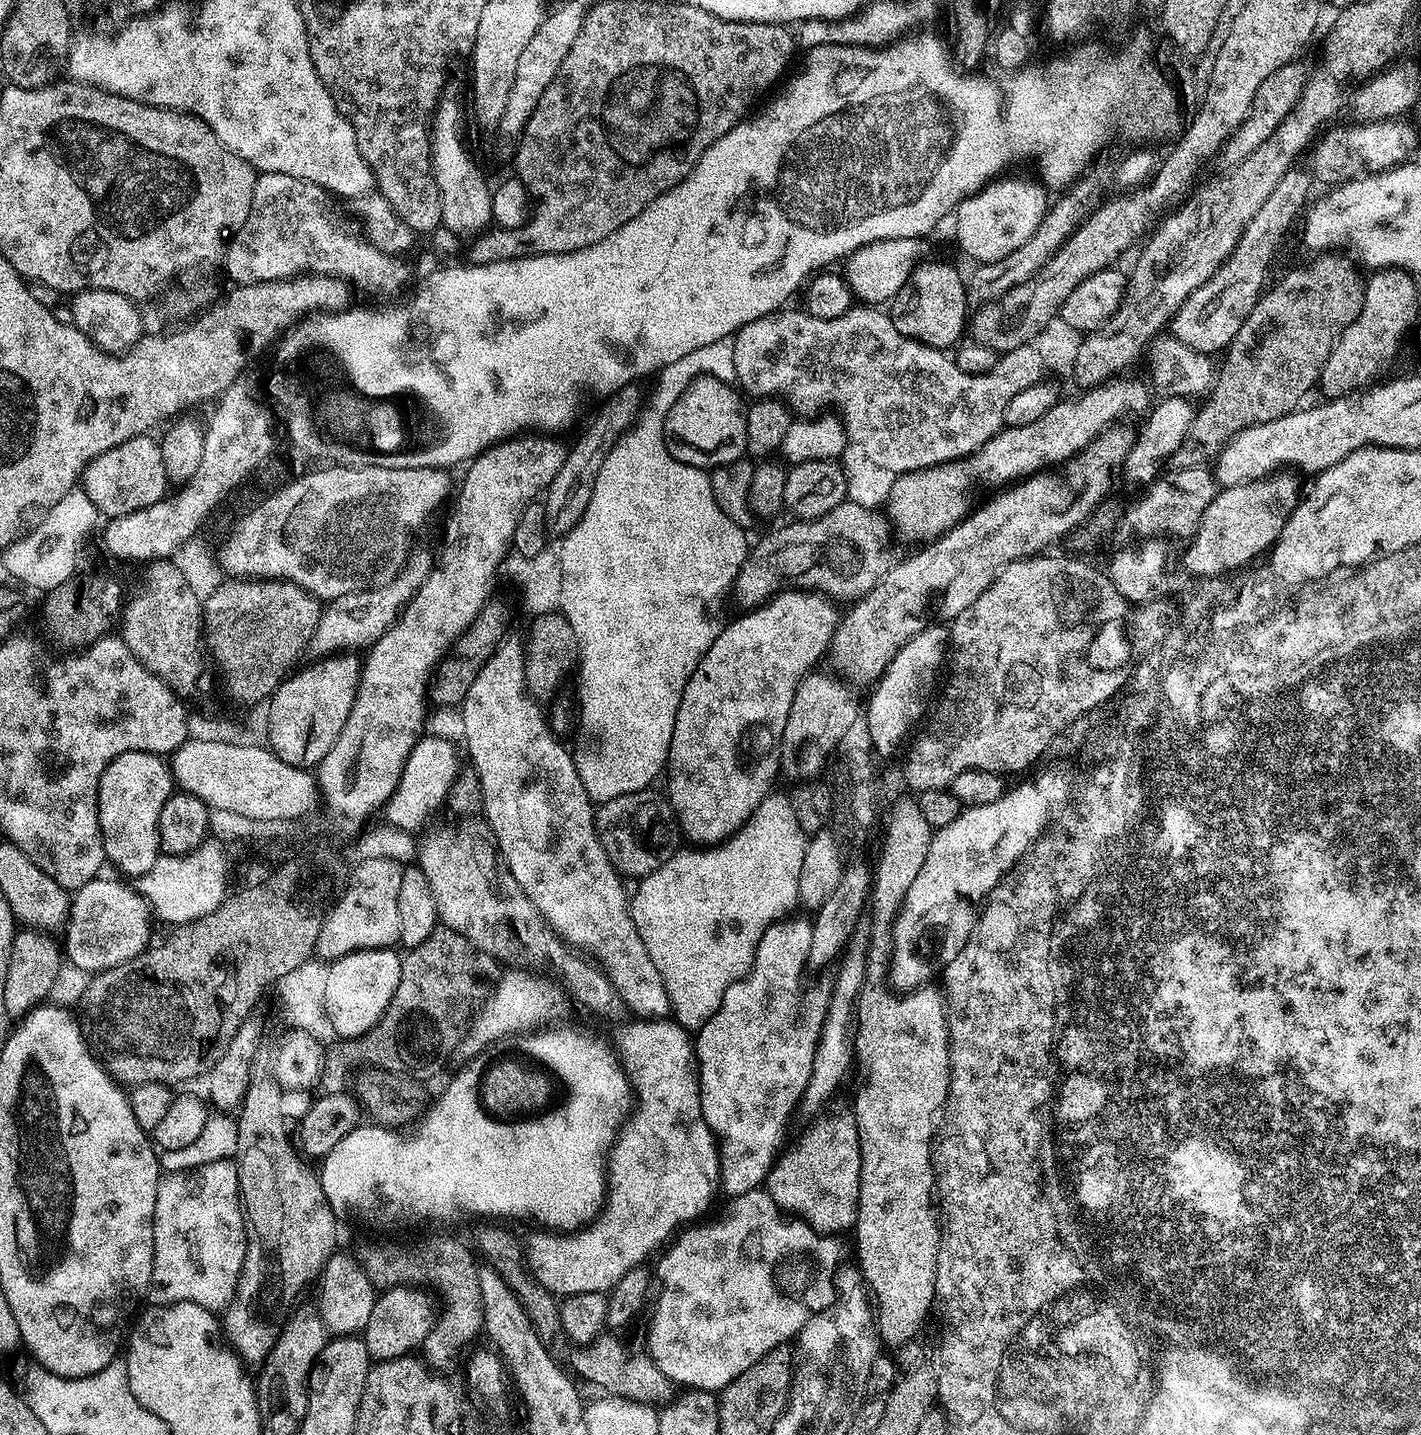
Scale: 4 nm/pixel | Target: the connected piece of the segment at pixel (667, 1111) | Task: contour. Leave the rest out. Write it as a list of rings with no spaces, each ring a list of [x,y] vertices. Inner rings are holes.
[[[636,1018],[633,1024],[624,1024],[616,1032],[614,1048],[619,1055],[620,1063],[624,1071],[628,1074],[630,1087],[634,1093],[634,1107],[631,1109],[631,1112],[633,1111],[632,1117],[630,1117],[630,1112],[626,1123],[619,1129],[618,1135],[610,1149],[610,1155],[606,1160],[606,1199],[602,1205],[602,1214],[597,1215],[595,1219],[587,1225],[586,1230],[572,1230],[567,1234],[553,1234],[548,1230],[539,1230],[540,1232],[534,1233],[528,1242],[526,1240],[526,1264],[531,1271],[531,1275],[557,1298],[582,1294],[583,1292],[610,1293],[622,1276],[630,1271],[634,1265],[641,1265],[644,1259],[646,1259],[664,1239],[667,1241],[681,1226],[703,1217],[705,1215],[703,1212],[708,1208],[708,1191],[711,1190],[712,1183],[714,1185],[717,1183],[720,1175],[720,1150],[716,1138],[712,1135],[702,1114],[700,1094],[698,1091],[698,1069],[694,1059],[693,1037],[689,1035],[685,1029],[681,1028],[679,1024],[675,1022],[669,1022],[669,1024],[667,1024],[668,1022],[669,1021],[664,1018]]]

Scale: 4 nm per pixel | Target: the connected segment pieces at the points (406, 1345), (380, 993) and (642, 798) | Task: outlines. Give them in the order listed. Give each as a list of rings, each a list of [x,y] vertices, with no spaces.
[[[399,1284],[397,1288],[383,1289],[377,1295],[374,1310],[370,1310],[370,1322],[366,1322],[362,1333],[366,1350],[373,1361],[402,1358],[415,1353],[423,1345],[438,1315],[437,1305],[432,1305],[433,1297],[427,1294],[419,1287]]]
[[[367,948],[328,964],[324,990],[325,1014],[333,1023],[337,1037],[359,1038],[382,1019],[398,987],[401,957],[394,953],[392,948]]]
[[[645,790],[636,794],[626,794],[622,798],[610,798],[610,802],[601,804],[595,809],[594,819],[600,845],[602,850],[606,850],[609,862],[616,867],[616,871],[620,873],[621,877],[643,878],[650,875],[668,860],[670,855],[668,840],[672,844],[681,843],[682,836],[674,827],[674,813],[668,803],[667,795],[660,793],[659,796],[658,793],[652,791]]]

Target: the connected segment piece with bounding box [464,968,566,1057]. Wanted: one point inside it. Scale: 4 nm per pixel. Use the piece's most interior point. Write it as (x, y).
(519, 1000)

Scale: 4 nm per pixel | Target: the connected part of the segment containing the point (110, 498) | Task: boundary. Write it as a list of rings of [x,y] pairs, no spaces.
[[[148,434],[132,436],[126,442],[115,444],[98,454],[84,466],[82,491],[94,502],[97,513],[104,515],[105,512],[108,518],[125,516],[146,506],[154,506],[154,502],[165,498],[170,481],[160,453],[161,445],[151,438]]]

